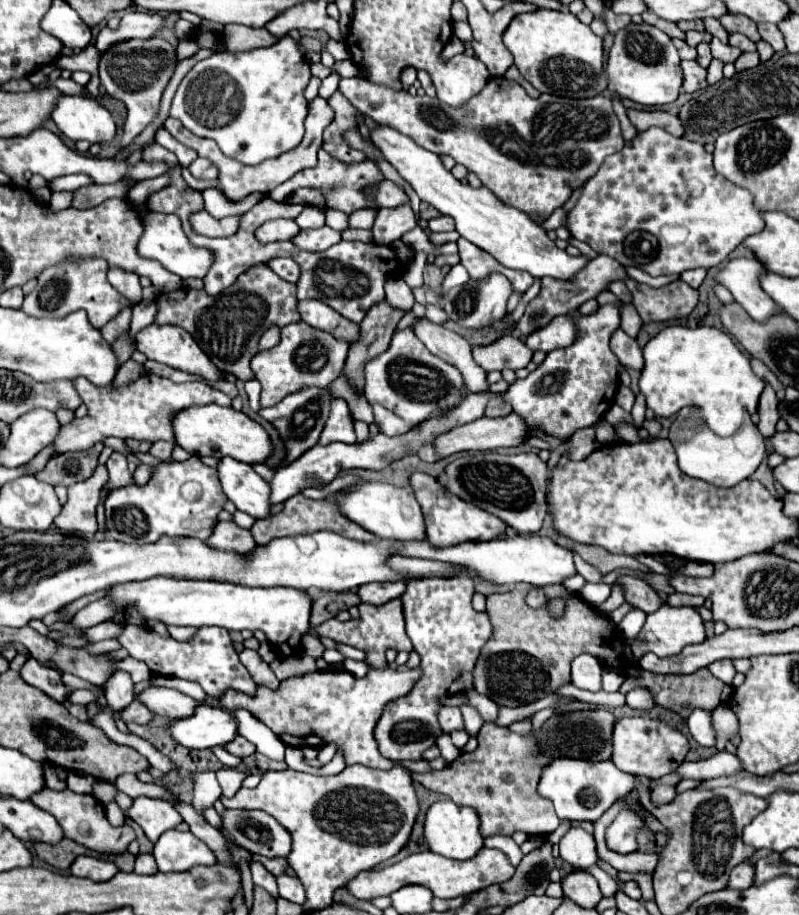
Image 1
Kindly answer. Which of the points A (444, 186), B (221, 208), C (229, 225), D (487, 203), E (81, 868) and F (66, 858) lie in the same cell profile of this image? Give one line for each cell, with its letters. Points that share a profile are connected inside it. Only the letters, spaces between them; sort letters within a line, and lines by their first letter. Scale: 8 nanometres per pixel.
A D
B
C
E
F

